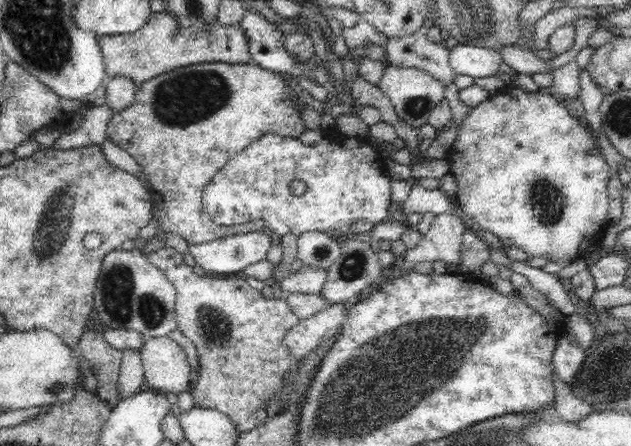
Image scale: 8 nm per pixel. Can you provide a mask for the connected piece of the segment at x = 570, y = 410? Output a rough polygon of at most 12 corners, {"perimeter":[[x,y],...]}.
{"perimeter":[[552,372],[553,413],[564,423],[578,423],[593,410],[576,398]]}

